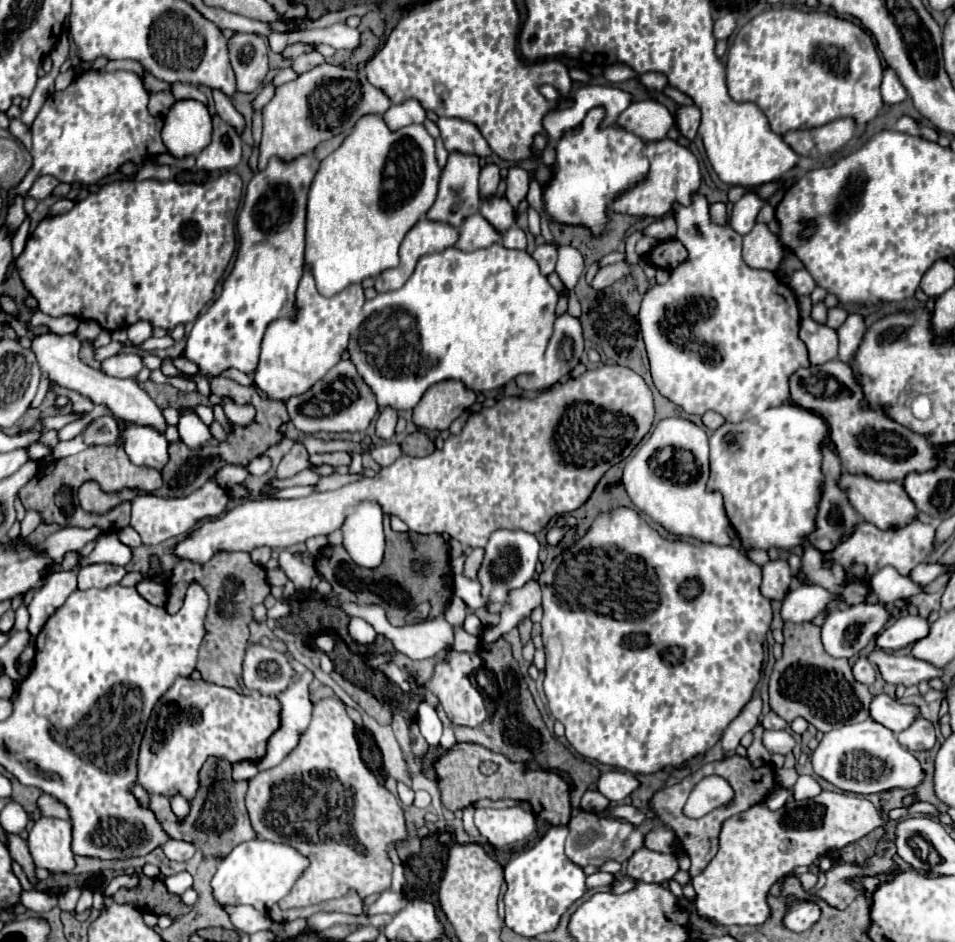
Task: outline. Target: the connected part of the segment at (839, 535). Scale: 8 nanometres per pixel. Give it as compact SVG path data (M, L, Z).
M824 446L822 450L824 450L824 462L822 462L824 494L822 494L820 512L818 512L818 528L816 528L816 532L812 532L812 536L808 538L808 542L810 542L816 550L828 554L828 552L832 552L832 550L844 540L844 536L848 536L848 534L854 532L856 524L860 522L860 516L858 516L858 512L852 508L852 504L848 502L846 492L838 486L838 478L842 476L842 466L840 466L838 456L836 456L830 448L826 448L826 446Z

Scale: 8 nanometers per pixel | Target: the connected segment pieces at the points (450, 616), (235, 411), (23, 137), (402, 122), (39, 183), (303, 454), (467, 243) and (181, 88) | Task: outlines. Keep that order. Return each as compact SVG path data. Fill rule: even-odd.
M452 598L446 612L444 612L444 616L454 628L460 628L464 618L466 618L466 604L460 598Z
M217 396L209 397L211 404L219 404L222 406L226 417L233 423L240 426L247 426L255 417L256 411L250 404L236 405L234 403L226 403Z
M14 118L14 120L10 120L10 128L8 128L26 148L30 148L30 144L32 144L32 136L30 136L30 128L28 126L24 126L22 122L20 122L20 118Z
M410 98L410 100L402 102L402 104L392 104L382 118L384 118L386 126L392 132L396 132L396 130L400 130L404 126L410 126L410 124L422 124L426 120L426 112L418 104L418 100Z
M36 180L28 190L28 196L32 196L34 200L44 200L46 196L52 194L56 186L58 186L58 180Z
M294 444L292 450L280 460L278 468L276 468L276 476L278 478L292 478L294 474L302 472L302 470L314 470L318 474L332 474L332 466L314 466L308 460L308 452L302 444Z
M480 214L468 216L460 226L460 238L454 244L454 248L470 252L474 248L488 248L490 244L496 244L500 240L500 234L490 226L488 220L484 220Z
M172 84L172 94L176 100L198 100L202 104L208 104L208 98L192 84Z

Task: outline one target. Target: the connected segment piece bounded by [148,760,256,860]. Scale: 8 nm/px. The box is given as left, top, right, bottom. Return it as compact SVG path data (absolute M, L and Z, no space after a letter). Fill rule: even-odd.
M208 760L202 768L202 788L198 790L194 804L190 804L192 810L184 822L178 822L178 818L170 810L170 802L164 796L150 796L148 810L154 812L162 830L170 838L194 844L204 858L222 860L238 844L256 838L256 832L250 824L250 818L244 806L246 788L248 788L248 782L232 780L232 764L226 764L224 760Z

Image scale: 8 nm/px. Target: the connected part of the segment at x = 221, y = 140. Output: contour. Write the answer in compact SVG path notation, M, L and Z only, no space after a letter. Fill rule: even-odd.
M214 116L212 142L196 156L196 166L206 172L230 170L240 162L242 140L220 116Z

